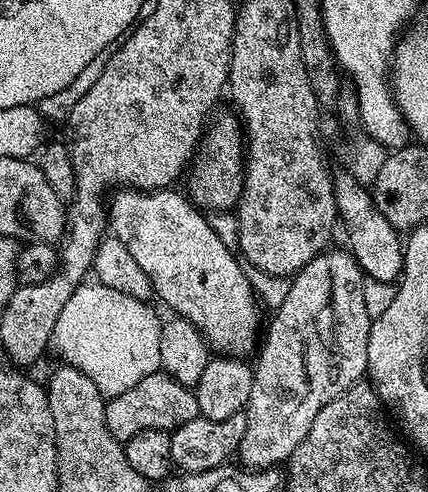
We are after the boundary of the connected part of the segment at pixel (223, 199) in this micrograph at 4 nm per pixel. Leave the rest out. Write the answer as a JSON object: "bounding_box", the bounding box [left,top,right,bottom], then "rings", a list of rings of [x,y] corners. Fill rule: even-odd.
{"bounding_box":[188,114,246,212],"rings":[[[222,114],[209,123],[200,143],[200,153],[193,159],[188,170],[188,197],[195,206],[206,212],[233,211],[242,195],[242,185],[246,179],[244,127],[241,121],[231,114]]]}

